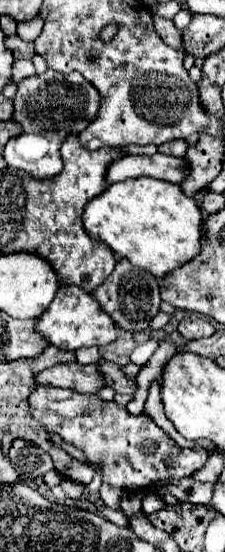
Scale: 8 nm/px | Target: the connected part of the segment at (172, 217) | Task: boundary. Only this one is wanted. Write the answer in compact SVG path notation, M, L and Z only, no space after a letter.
M154 177L112 183L86 205L82 221L90 237L104 241L116 255L150 271L156 279L186 265L202 249L202 213L196 199L186 197L180 185Z

